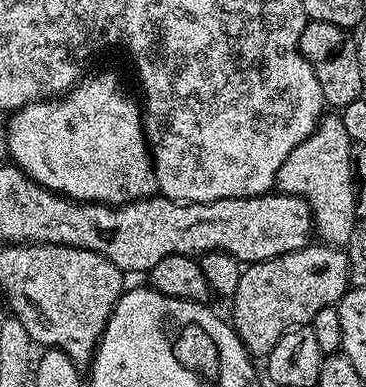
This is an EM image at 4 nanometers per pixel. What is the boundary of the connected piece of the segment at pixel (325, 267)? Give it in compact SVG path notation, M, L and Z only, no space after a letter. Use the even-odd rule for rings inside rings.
M309 244L300 250L286 252L277 258L245 265L240 272L238 288L230 299L230 305L232 305L230 321L249 354L267 356L274 348L274 344L282 340L285 332L307 327L314 320L314 316L322 312L322 308L336 306L349 289L347 253L343 249L327 244Z

